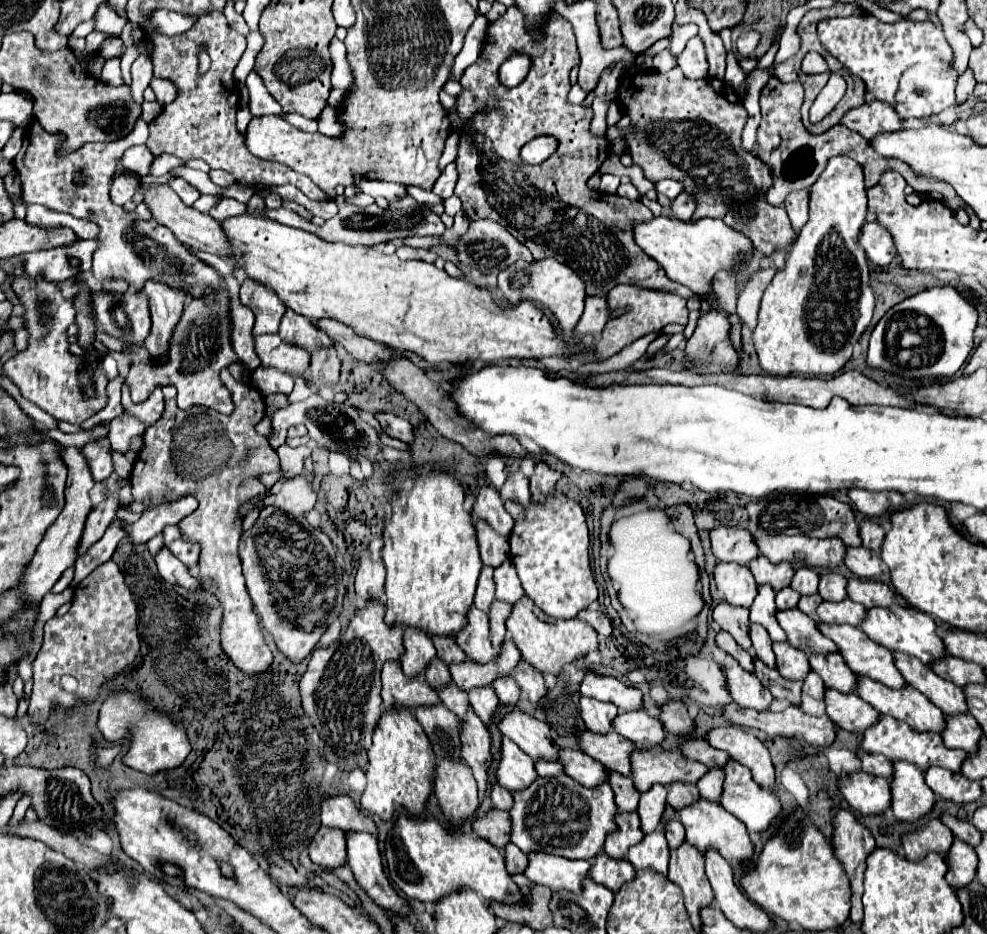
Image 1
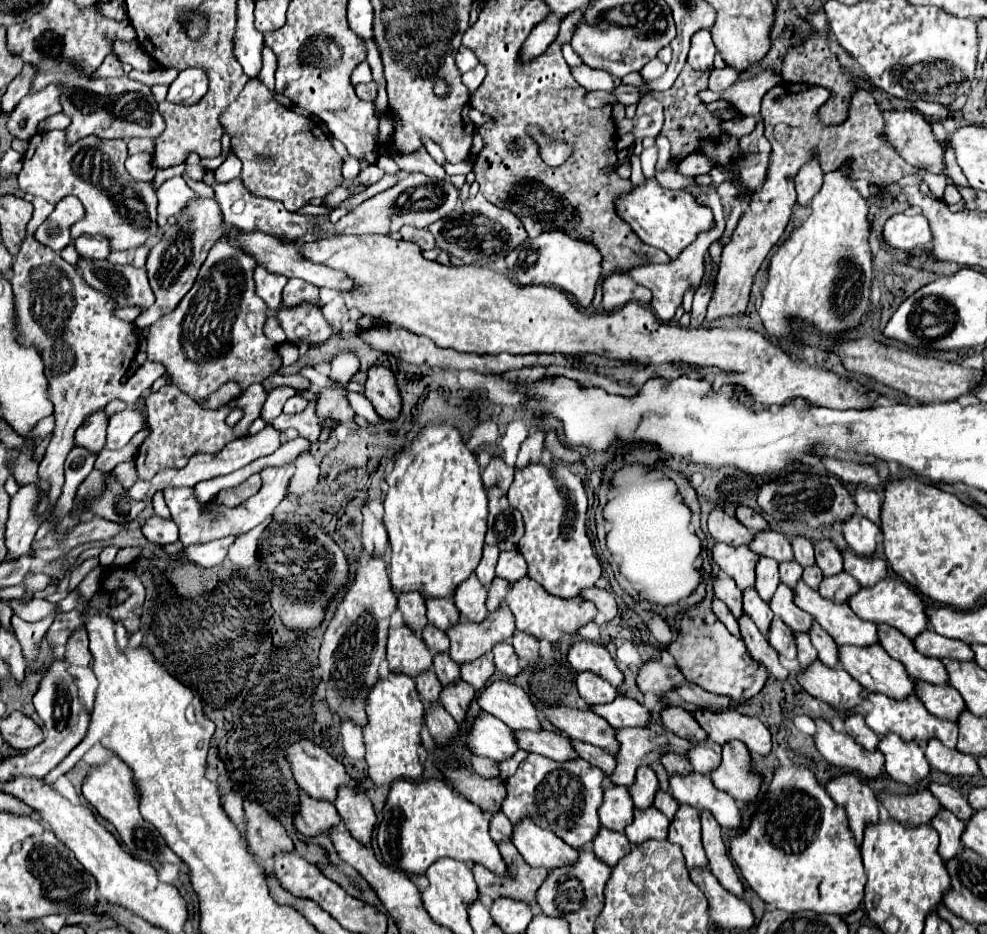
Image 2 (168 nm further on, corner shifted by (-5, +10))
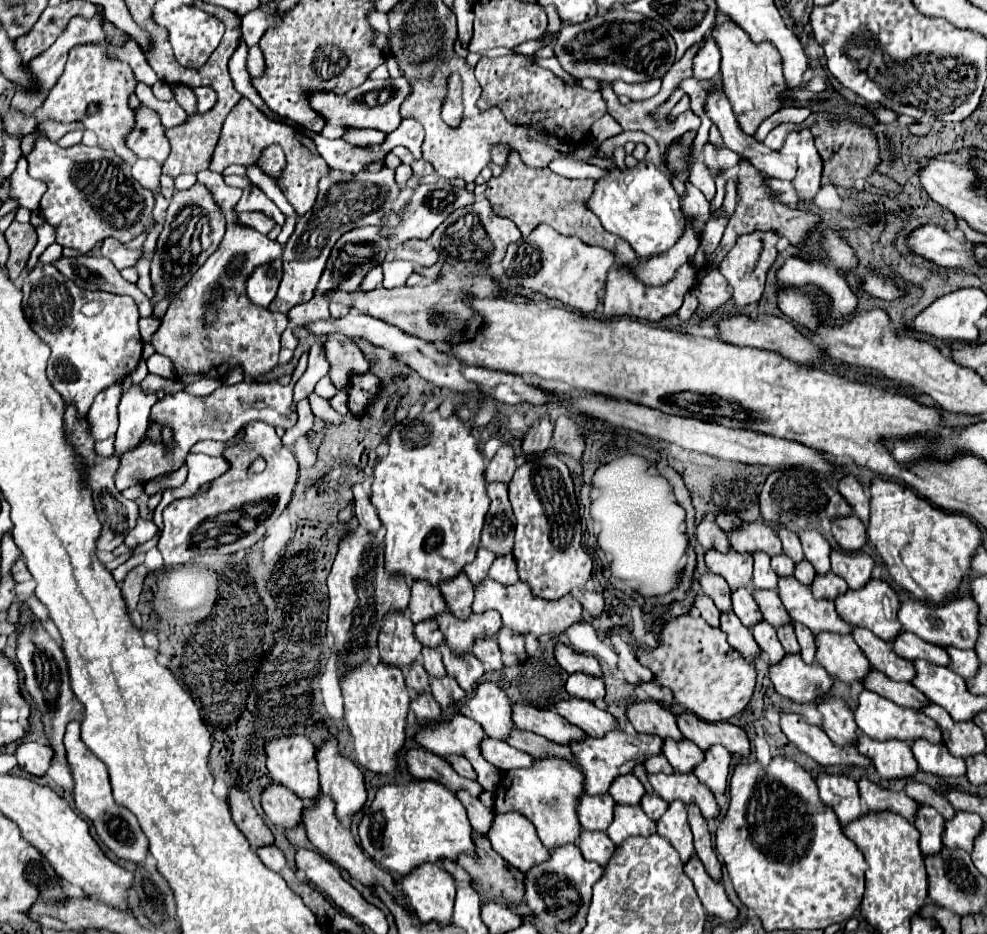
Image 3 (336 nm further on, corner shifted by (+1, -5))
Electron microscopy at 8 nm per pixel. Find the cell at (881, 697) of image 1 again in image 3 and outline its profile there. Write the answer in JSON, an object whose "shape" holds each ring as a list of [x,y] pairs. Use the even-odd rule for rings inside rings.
{"shape":[[[822,632],[816,636],[818,652],[816,660],[826,668],[832,678],[838,678],[846,684],[862,682],[870,672],[870,662],[858,648],[852,636],[838,636]]]}

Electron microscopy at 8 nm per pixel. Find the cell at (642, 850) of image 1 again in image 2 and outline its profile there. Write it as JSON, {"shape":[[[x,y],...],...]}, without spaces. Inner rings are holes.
{"shape":[[[656,807],[634,809],[634,821],[626,825],[624,835],[630,839],[630,843],[640,843],[640,841],[646,841],[648,837],[666,839],[668,825],[670,821]]]}

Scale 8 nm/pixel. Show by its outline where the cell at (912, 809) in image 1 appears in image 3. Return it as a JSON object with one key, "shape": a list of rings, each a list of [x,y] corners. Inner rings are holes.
{"shape":[[[860,734],[856,748],[874,762],[880,778],[884,780],[914,778],[914,774],[918,772],[918,762],[914,760],[912,748],[906,742],[900,740],[878,742]]]}

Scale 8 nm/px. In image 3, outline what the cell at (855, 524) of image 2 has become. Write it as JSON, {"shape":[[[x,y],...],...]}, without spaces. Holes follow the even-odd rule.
{"shape":[[[856,516],[836,518],[832,522],[832,534],[844,552],[860,552],[868,540],[866,528]]]}

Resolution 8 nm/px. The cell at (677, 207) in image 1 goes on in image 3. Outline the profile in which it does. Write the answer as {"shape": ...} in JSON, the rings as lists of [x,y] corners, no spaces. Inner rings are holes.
{"shape":[[[765,177],[766,184],[771,189],[774,200],[778,200],[784,204],[798,203],[799,198],[791,182],[779,180],[776,178]]]}

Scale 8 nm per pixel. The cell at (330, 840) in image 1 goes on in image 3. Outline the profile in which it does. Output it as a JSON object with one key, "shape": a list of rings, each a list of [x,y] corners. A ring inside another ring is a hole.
{"shape":[[[272,782],[262,794],[262,808],[264,808],[266,816],[278,828],[288,830],[288,828],[302,824],[302,816],[304,816],[306,806],[298,796],[294,796],[294,792]]]}

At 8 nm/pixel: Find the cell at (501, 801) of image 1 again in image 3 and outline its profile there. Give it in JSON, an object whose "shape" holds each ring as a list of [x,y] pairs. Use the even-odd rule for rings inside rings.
{"shape":[[[448,756],[446,760],[452,764],[452,768],[454,768],[460,776],[470,778],[470,780],[476,780],[476,772],[474,772],[472,764],[470,764],[466,758],[462,758],[462,756]]]}

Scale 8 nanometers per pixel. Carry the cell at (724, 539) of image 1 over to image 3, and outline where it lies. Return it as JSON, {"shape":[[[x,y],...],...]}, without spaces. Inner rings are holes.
{"shape":[[[702,520],[696,528],[696,538],[698,538],[698,544],[702,546],[705,551],[714,548],[722,554],[730,552],[730,540],[728,540],[728,534],[724,530],[718,528],[716,522],[710,522],[710,520]]]}

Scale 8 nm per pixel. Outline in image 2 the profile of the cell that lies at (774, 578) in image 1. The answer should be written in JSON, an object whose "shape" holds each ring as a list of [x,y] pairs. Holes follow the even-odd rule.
{"shape":[[[764,529],[764,531],[758,531],[754,535],[754,539],[750,541],[748,545],[754,553],[758,555],[764,555],[764,557],[772,557],[776,561],[790,561],[794,555],[792,555],[792,547],[790,547],[790,541],[786,535],[774,531],[774,529]]]}

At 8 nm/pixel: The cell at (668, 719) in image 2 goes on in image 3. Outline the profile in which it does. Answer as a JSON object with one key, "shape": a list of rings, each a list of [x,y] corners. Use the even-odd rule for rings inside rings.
{"shape":[[[654,700],[630,704],[626,714],[628,714],[628,720],[632,722],[632,726],[636,728],[636,732],[654,734],[654,736],[660,736],[662,740],[666,740],[666,738],[684,740],[682,732],[676,726],[676,716]]]}

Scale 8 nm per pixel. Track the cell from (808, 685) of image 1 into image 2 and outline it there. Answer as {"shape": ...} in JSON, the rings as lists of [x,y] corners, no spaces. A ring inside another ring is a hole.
{"shape":[[[794,633],[794,639],[796,639],[796,649],[798,649],[798,663],[804,669],[816,659],[816,649],[812,647],[808,633]]]}

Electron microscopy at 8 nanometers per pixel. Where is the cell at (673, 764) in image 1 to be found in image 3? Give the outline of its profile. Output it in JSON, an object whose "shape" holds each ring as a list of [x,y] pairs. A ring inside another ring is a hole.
{"shape":[[[614,730],[614,732],[608,732],[604,738],[586,738],[582,742],[574,742],[570,744],[570,748],[578,758],[578,764],[586,776],[586,782],[584,782],[586,794],[602,796],[602,794],[608,794],[612,780],[616,780],[618,776],[630,774],[636,768],[636,764],[644,764],[646,758],[662,754],[662,744],[664,742],[658,736],[626,734],[624,730]]]}

